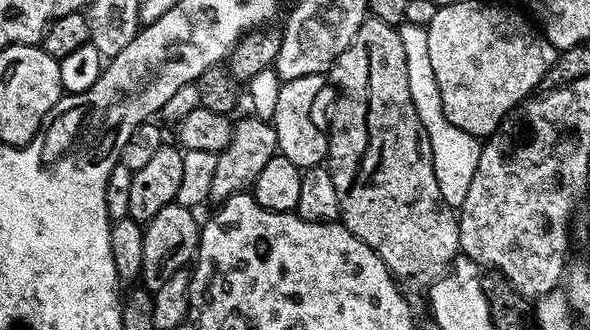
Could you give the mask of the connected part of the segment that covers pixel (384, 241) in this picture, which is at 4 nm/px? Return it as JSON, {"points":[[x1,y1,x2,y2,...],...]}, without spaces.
{"points":[[398,27,391,30,391,35,383,35,383,39,366,39,365,53,367,54,367,147,364,149,364,157,360,162,360,169,356,175,355,184,349,189,347,198,347,219,342,224,354,233,391,271,395,282,398,283,400,291,406,297,406,301,413,311,424,308,425,296,430,292,431,286,437,280,448,274,449,268,455,261,456,255,460,254,459,248,459,220,456,212,448,205,437,185,437,179,433,173,433,154,430,152,430,141,421,119,417,117,417,105,413,105,413,97,409,93,409,76,405,65,405,45,401,45]]}

